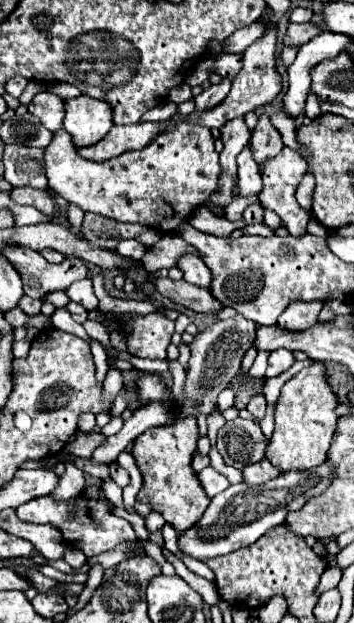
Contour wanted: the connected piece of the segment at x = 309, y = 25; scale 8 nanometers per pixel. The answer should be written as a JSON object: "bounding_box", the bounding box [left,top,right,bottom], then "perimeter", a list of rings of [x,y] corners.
{"bounding_box":[285,22,319,46],"perimeter":[[[291,22],[285,34],[285,44],[289,46],[301,46],[309,40],[313,40],[313,36],[319,34],[319,26],[315,26],[313,22],[305,22],[305,24],[295,24]]]}

